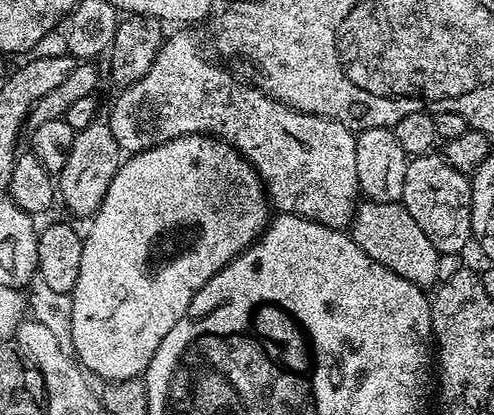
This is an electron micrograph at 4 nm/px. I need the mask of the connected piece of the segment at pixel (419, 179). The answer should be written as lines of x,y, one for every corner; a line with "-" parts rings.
439,154
414,156
409,160
407,174
403,178
403,194
400,203
415,218
419,230
427,236
427,242
435,246
439,254
461,254
465,243
470,243
473,227
469,213
471,180
468,175
455,170

